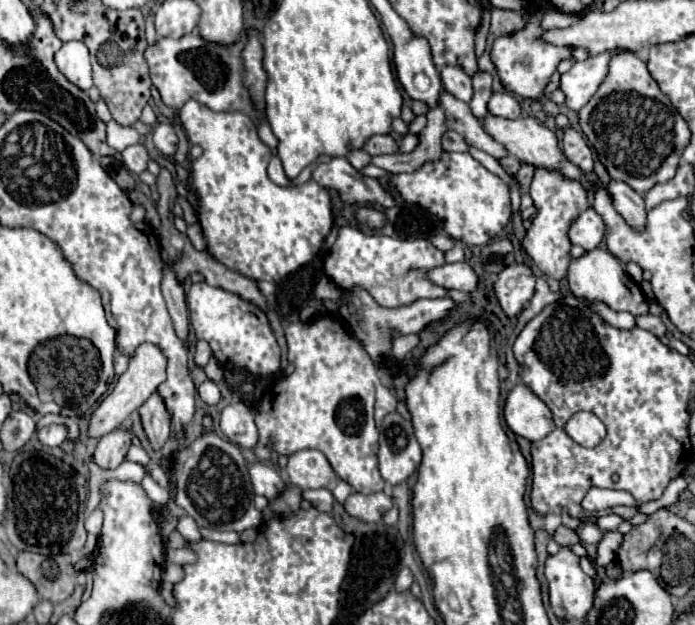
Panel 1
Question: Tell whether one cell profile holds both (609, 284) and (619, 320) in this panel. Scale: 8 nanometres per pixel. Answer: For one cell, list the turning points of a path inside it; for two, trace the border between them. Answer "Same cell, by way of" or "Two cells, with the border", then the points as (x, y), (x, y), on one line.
Two cells, with the border (591, 304), (605, 303), (610, 309), (613, 309), (614, 311), (628, 312), (636, 318)

